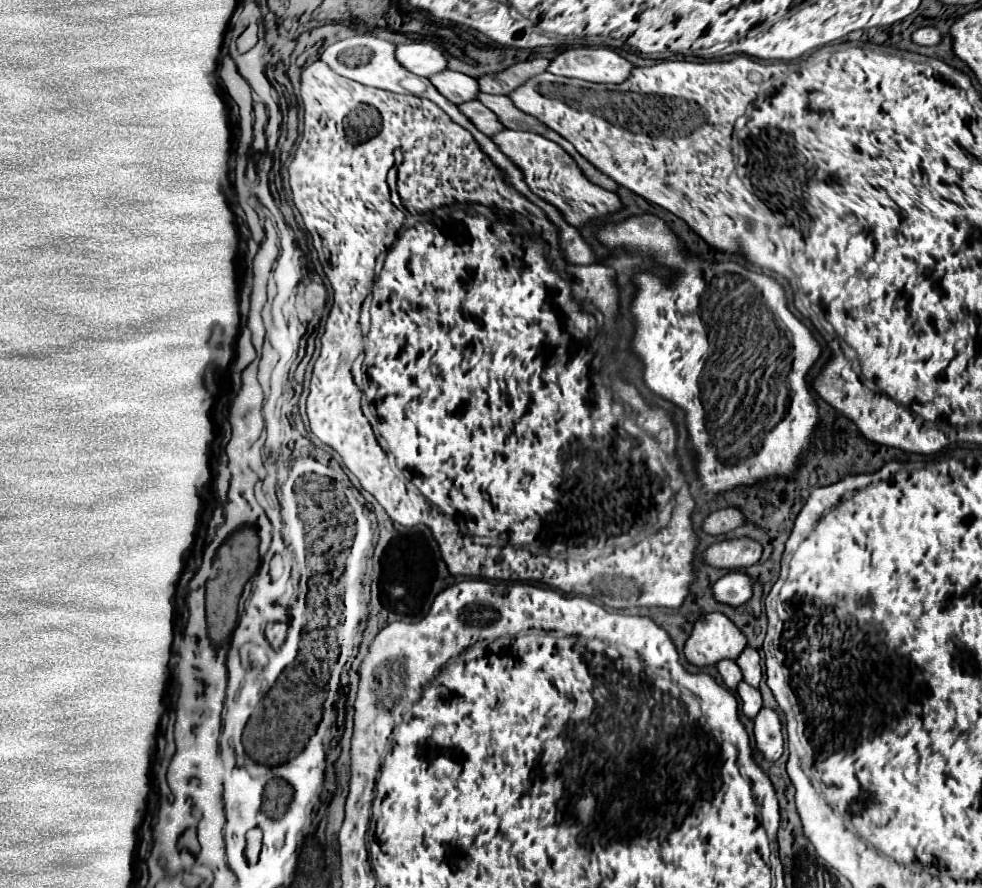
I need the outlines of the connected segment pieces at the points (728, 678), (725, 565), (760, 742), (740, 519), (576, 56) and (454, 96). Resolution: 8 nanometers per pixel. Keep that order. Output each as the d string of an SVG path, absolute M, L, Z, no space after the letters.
M719 661L717 663L717 669L719 669L719 675L723 677L723 683L735 691L737 685L743 681L743 675L741 675L741 669L735 661Z
M727 539L721 543L713 543L705 551L705 563L717 569L747 569L761 559L763 545L755 539Z
M763 707L755 721L755 743L757 749L765 755L767 761L777 761L783 755L785 739L783 739L783 727L773 709Z
M727 507L727 509L719 509L719 511L711 513L705 519L703 529L711 535L719 535L719 533L729 533L745 523L747 523L745 513L739 507Z
M579 47L555 57L547 71L553 75L585 79L593 83L623 83L629 79L633 67L633 63L609 47Z
M445 69L441 75L433 75L431 83L453 103L467 103L467 101L475 101L479 91L479 81L459 73L459 71L451 71Z

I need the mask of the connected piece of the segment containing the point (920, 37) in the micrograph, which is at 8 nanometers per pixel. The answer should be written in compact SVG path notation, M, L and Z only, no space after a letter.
M921 27L911 35L911 39L917 45L937 45L937 43L941 43L943 35L937 27Z

